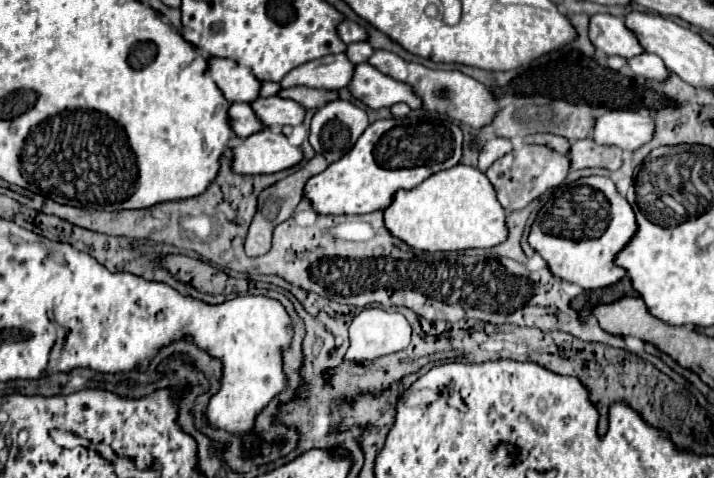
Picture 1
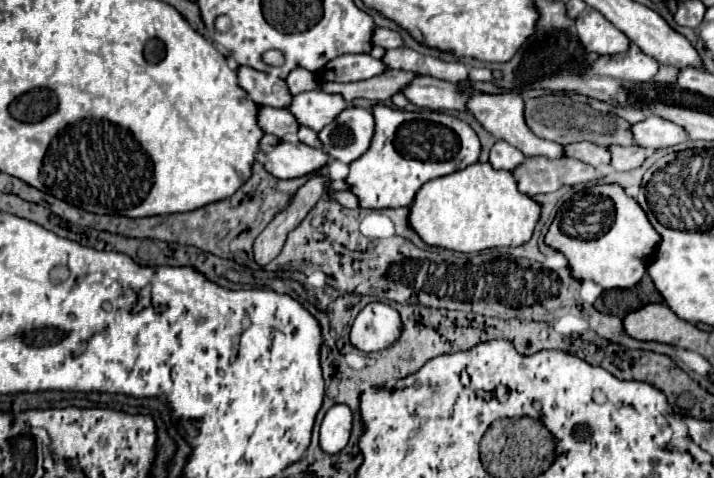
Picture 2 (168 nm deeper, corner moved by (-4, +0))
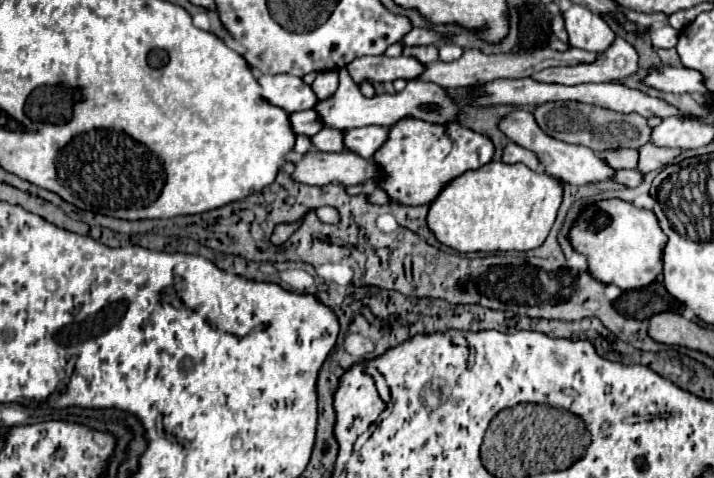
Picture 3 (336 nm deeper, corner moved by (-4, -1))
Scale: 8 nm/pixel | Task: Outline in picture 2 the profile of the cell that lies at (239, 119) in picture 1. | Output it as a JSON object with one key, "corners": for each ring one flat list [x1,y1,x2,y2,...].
{"corners":[[262,106,258,110,258,126,266,134,294,136,300,124,296,122,296,118,286,108,266,108,266,106]]}

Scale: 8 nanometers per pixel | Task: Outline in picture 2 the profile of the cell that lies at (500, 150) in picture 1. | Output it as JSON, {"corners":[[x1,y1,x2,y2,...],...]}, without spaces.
{"corners":[[498,140,490,150,490,166,494,170,512,170,522,162,524,162,524,154,504,140]]}

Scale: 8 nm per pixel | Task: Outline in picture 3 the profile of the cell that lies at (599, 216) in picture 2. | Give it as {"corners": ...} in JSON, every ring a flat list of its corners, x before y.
{"corners":[[620,199,598,201,584,209,574,229,570,231,572,245,586,255,594,279,622,289,640,289,650,285,662,273,662,251,668,237,662,233,658,219,648,209,638,209]]}

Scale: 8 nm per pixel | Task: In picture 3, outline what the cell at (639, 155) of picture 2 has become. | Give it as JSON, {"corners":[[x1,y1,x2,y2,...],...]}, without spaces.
{"corners":[[646,143,640,149,640,161,638,161,638,169,642,173,650,173,650,171,662,171,666,165,670,165,676,157,680,155,680,149,666,149,666,147,658,147,654,143]]}

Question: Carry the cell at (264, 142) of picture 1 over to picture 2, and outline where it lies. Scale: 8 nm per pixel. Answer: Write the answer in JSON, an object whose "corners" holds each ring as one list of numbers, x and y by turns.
{"corners":[[282,140,266,154,264,168,276,178,298,178,316,172,324,164,328,164,328,156,320,148]]}

